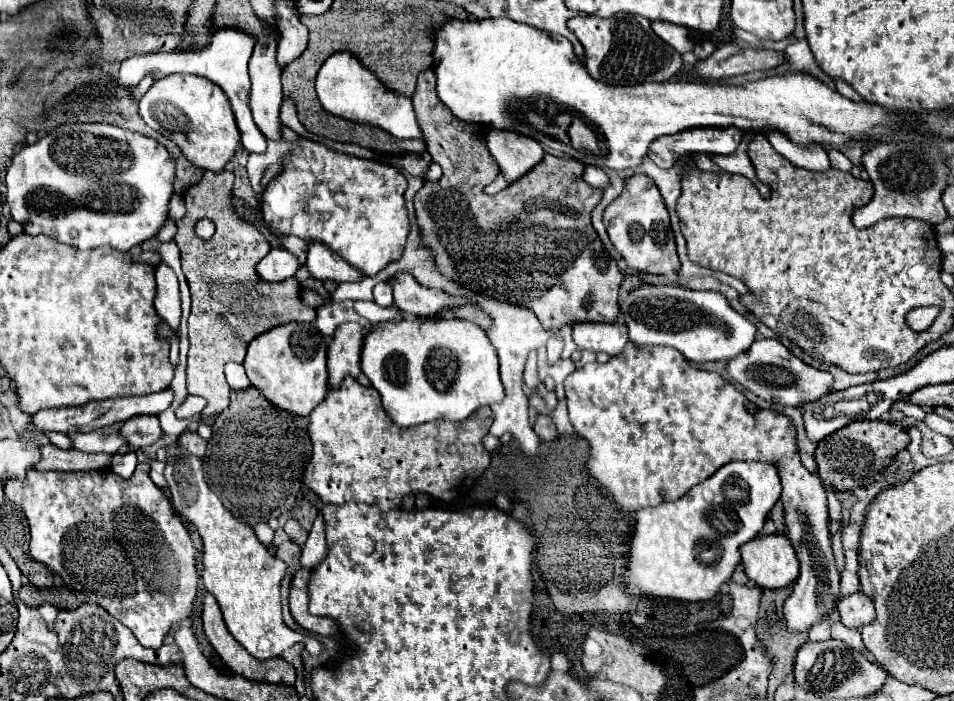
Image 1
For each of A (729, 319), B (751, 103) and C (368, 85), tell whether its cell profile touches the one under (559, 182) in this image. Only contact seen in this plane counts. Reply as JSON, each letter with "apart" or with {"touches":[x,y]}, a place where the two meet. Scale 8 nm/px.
{"A":{"touches":[619,302]},"B":{"touches":[470,121]},"C":{"touches":[415,117]}}

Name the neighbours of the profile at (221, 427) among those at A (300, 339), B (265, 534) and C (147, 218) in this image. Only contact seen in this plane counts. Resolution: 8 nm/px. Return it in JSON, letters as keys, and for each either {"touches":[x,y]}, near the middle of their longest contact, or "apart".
{"A":{"touches":[276,406]},"B":{"touches":[259,522]},"C":"apart"}

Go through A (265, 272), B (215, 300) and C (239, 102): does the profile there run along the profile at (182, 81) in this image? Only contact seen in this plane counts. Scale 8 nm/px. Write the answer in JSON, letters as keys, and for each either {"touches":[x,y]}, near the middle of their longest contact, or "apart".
{"A":"apart","B":{"touches":[214,171]},"C":{"touches":[220,89]}}

